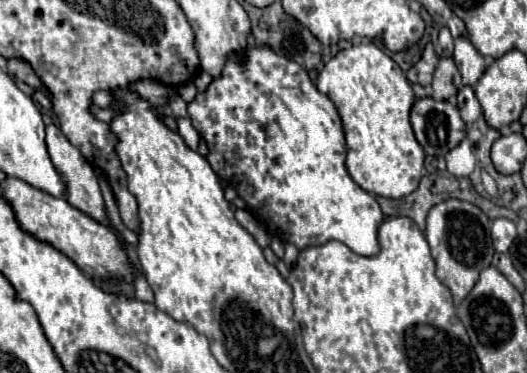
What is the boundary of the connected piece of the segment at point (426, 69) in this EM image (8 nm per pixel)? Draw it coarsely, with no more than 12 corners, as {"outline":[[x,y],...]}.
{"outline":[[433,45],[425,47],[421,61],[407,71],[411,83],[431,85],[439,57]]}

